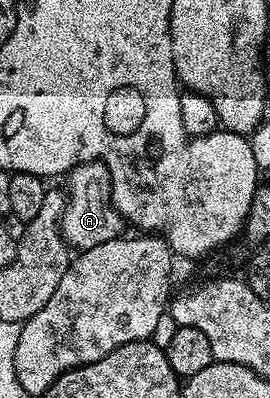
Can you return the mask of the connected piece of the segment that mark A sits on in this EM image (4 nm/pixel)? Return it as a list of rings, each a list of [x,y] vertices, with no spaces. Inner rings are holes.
[[[83,162],[66,175],[66,201],[60,213],[60,231],[73,251],[89,250],[125,233],[125,219],[112,204],[112,177],[103,162]]]

